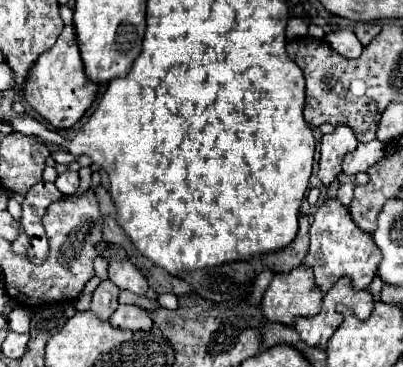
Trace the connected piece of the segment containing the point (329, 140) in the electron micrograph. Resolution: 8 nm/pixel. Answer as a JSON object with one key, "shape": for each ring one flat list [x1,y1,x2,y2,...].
{"shape":[[347,125,335,127,331,135,323,135,321,139,321,159,319,159,319,179,325,187,329,187,335,177,341,173,341,159,357,147,357,139]]}

